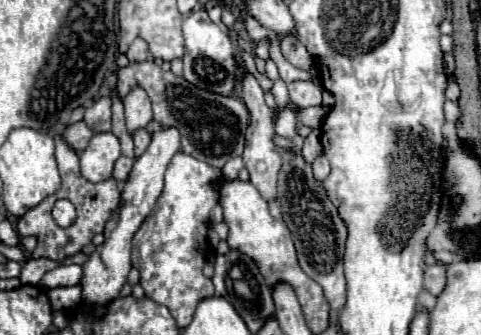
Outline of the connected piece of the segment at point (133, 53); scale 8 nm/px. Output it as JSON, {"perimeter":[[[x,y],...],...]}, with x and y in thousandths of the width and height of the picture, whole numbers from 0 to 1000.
{"perimeter":[[[279,116],[279,128],[262,152],[262,170],[270,176],[270,188],[291,188],[291,182],[312,176],[312,152],[308,152],[304,122],[299,116]]]}

